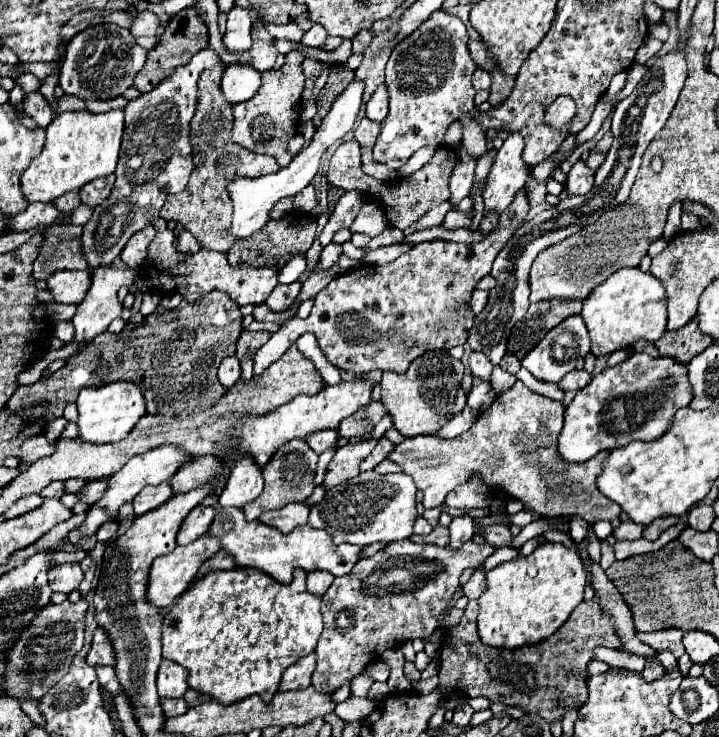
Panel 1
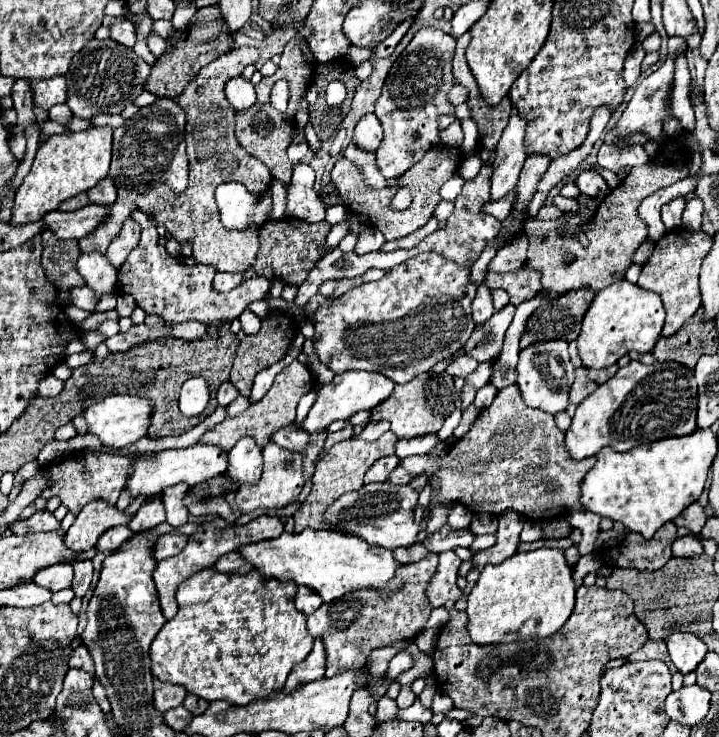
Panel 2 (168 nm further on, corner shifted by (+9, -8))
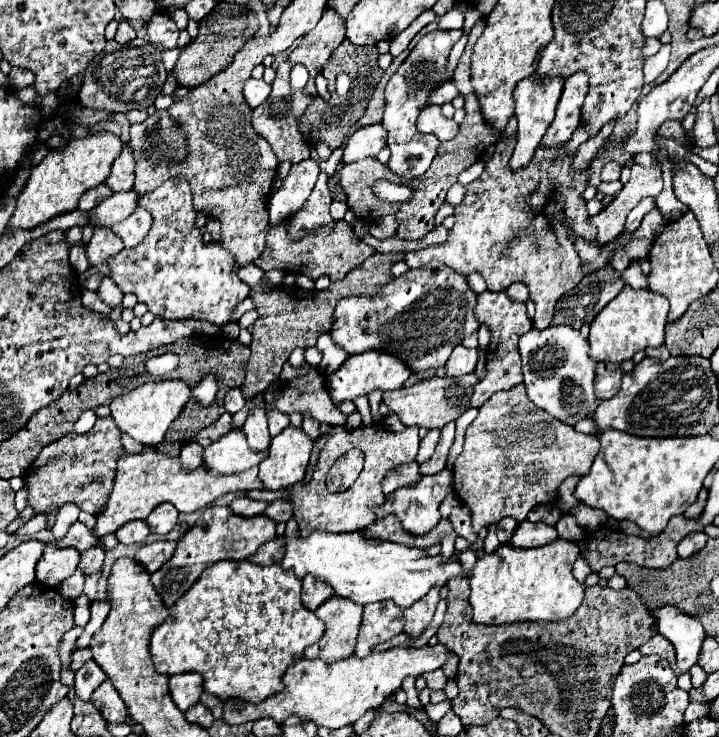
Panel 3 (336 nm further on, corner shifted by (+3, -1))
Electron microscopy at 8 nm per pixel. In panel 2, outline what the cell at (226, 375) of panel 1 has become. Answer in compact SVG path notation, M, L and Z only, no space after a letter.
M229 381L223 383L223 385L219 387L219 391L217 391L217 401L219 401L219 405L223 405L223 407L229 407L237 397L239 397L239 391L237 391Z

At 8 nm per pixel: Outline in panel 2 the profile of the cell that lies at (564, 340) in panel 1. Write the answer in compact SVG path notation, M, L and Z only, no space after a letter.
M555 339L555 341L539 341L519 351L519 379L517 387L521 389L525 405L533 409L541 409L545 413L557 415L561 411L567 411L569 407L569 391L575 381L575 367L569 361L567 353L567 341Z

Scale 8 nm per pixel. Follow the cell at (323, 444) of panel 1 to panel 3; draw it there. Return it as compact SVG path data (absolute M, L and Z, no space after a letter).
M269 412L267 418L269 418L269 434L271 434L271 436L277 436L279 432L283 432L283 428L291 426L287 414L281 414L281 412Z

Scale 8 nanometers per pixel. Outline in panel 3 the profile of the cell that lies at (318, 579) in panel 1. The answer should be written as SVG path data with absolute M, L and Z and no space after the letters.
M315 576L303 578L303 606L309 610L317 610L333 594L333 588L319 582Z

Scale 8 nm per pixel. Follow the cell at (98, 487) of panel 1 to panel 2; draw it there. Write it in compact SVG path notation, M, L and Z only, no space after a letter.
M65 451L61 457L53 459L51 463L41 465L47 479L51 481L51 485L41 491L41 497L51 499L57 495L61 503L69 507L69 511L75 515L95 499L105 499L109 503L115 503L125 485L125 473L129 469L129 463L131 459L119 455L85 455L85 453L79 455L79 451Z

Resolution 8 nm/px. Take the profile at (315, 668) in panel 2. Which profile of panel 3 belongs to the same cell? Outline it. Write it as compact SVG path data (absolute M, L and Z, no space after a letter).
M333 594L325 604L315 610L315 614L327 624L323 638L305 650L307 660L321 658L323 662L331 664L335 660L343 660L353 654L355 640L359 634L363 606L351 600L343 600L341 596Z

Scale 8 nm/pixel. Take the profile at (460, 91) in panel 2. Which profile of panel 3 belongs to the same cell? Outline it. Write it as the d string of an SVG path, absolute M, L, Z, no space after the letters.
M449 80L447 84L441 84L429 98L429 104L445 104L445 102L451 102L455 96L459 96L459 90L455 88L455 82Z

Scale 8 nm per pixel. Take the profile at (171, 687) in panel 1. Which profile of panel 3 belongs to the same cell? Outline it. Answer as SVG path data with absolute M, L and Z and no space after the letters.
M173 674L169 676L169 692L179 710L187 710L189 706L199 702L203 692L203 678L201 674Z

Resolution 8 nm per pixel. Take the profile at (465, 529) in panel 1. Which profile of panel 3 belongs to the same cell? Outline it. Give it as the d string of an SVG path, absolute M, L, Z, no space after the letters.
M439 586L431 588L413 606L405 608L405 628L403 628L403 632L411 634L411 636L419 636L427 628L427 624L431 622L431 616L435 612L437 602L439 602Z

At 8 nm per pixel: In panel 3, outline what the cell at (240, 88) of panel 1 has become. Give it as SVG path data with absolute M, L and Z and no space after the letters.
M249 78L243 86L243 96L245 96L245 102L251 106L251 108L257 108L259 104L263 104L263 100L269 96L271 92L271 86L265 82L265 80L255 80L255 78Z

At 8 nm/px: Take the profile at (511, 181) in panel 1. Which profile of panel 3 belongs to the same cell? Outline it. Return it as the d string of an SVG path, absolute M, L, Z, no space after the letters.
M529 76L525 80L521 80L517 86L515 86L515 118L519 122L519 130L517 130L517 144L515 144L515 150L513 150L513 156L509 160L509 168L511 170L519 170L523 166L529 164L529 160L533 158L545 130L549 128L553 116L555 116L555 108L557 108L557 102L559 102L559 96L561 96L561 90L563 90L563 80L559 78L553 78L553 80L537 80L535 76Z

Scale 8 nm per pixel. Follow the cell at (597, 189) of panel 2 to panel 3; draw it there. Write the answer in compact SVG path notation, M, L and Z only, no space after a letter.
M607 162L603 166L603 170L601 170L601 180L603 182L615 182L615 180L619 180L619 170L621 170L621 166L617 162Z

